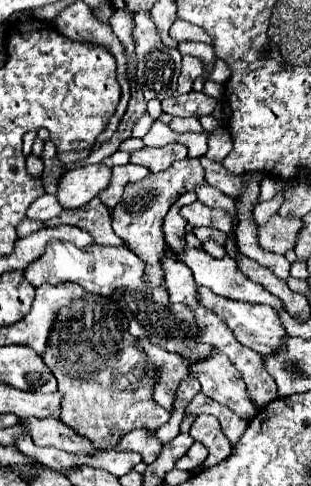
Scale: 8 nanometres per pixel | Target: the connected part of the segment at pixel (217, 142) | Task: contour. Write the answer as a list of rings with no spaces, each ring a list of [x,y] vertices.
[[[223,127],[215,129],[211,135],[209,135],[209,151],[207,151],[207,157],[213,159],[213,161],[223,161],[227,157],[227,153],[231,151],[231,137],[225,133]]]

